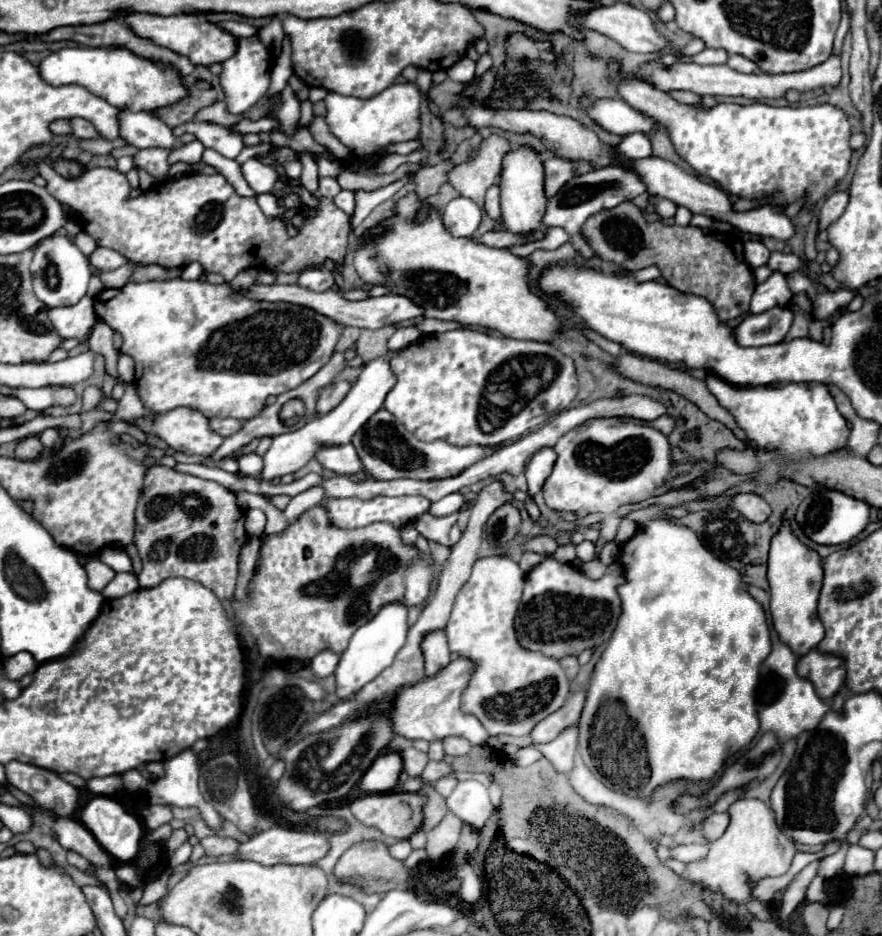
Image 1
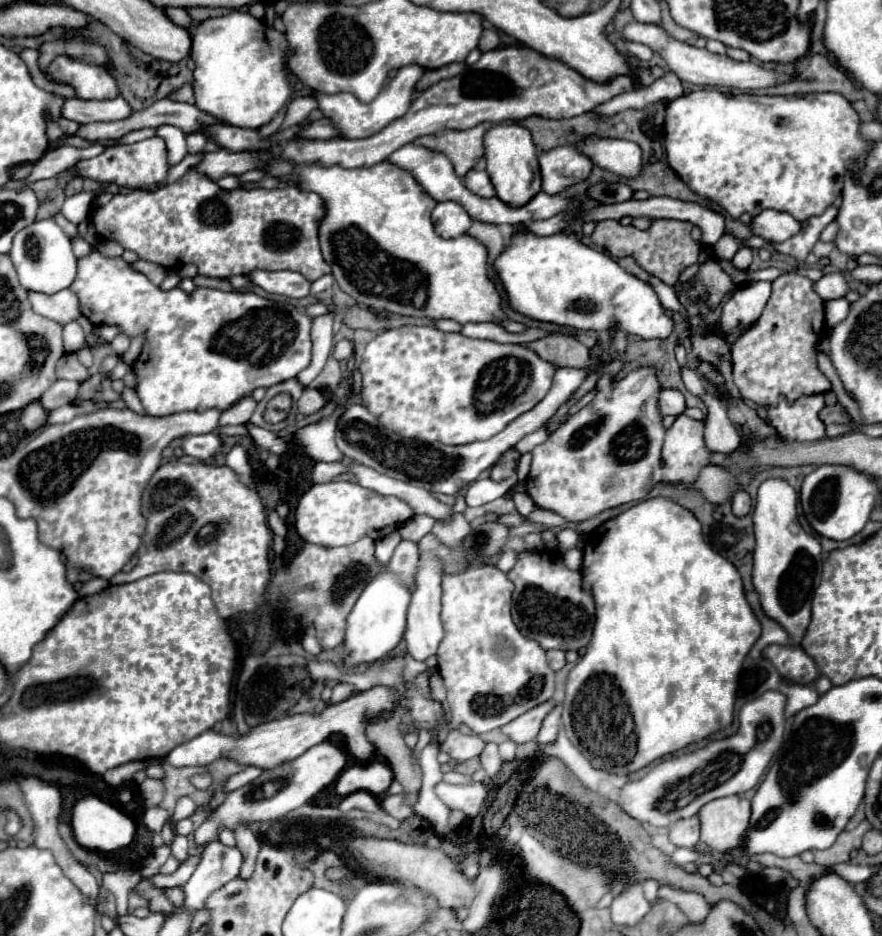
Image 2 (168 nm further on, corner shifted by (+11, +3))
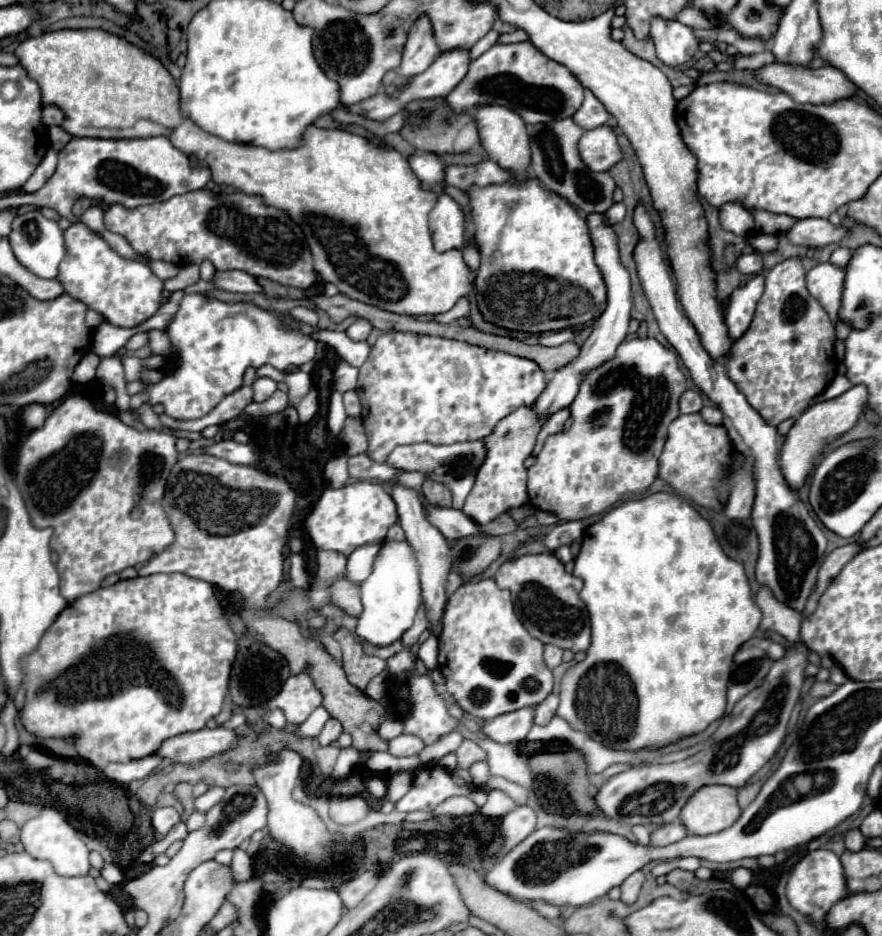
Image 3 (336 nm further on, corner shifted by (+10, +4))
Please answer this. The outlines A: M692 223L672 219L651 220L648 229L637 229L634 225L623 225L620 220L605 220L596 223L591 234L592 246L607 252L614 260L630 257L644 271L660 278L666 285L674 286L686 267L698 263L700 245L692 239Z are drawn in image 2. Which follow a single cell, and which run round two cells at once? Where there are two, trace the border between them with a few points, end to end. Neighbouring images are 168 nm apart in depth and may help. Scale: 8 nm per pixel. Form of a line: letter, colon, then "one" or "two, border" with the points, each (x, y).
A: one

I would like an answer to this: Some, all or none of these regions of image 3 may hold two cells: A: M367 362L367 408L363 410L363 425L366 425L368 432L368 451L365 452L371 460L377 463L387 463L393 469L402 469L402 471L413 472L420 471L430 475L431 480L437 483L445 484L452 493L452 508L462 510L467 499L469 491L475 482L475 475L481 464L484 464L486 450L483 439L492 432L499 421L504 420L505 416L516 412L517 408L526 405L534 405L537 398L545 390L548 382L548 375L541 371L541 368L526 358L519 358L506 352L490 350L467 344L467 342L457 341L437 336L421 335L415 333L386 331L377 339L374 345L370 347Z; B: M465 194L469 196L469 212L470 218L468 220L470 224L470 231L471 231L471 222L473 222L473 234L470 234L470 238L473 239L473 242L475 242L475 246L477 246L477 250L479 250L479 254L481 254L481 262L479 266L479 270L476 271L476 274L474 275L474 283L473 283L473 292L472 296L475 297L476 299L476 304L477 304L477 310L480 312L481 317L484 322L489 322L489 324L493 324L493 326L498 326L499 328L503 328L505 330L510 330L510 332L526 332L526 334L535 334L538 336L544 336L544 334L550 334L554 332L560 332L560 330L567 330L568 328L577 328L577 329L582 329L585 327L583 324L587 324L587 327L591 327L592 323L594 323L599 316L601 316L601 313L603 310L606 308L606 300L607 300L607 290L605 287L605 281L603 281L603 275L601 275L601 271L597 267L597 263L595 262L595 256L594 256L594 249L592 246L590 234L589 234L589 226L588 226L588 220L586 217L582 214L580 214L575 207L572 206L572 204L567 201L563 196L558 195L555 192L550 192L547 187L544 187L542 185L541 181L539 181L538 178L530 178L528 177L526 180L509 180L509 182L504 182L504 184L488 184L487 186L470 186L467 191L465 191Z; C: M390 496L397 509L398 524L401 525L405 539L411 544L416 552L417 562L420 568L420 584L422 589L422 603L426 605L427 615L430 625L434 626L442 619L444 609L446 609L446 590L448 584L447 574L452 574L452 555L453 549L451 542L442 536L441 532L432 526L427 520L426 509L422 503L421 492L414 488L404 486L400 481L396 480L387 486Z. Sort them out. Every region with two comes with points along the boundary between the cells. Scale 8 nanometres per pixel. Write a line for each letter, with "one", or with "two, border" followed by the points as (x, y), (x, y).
A: two, border (482, 440), (448, 444), (426, 441), (399, 444), (385, 458), (386, 462)
B: one
C: one

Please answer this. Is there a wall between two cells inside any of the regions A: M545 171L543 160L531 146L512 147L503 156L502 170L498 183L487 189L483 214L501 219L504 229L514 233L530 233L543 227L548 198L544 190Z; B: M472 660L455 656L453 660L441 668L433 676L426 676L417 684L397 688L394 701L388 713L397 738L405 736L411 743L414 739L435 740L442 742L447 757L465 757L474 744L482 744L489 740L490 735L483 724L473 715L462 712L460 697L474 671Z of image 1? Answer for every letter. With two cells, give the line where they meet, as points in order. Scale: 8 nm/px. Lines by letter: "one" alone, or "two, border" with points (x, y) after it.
A: two, border (497, 184), (499, 188), (500, 218)
B: two, border (441, 741), (446, 737), (459, 736), (468, 739), (473, 744)

